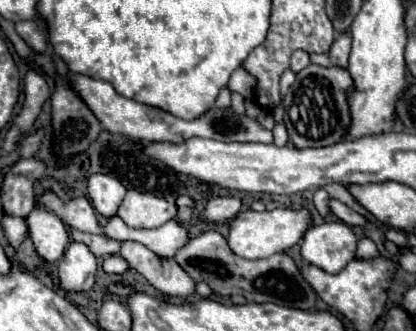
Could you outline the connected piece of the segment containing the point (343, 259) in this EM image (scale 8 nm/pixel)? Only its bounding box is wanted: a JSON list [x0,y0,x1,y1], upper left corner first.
[300,221,356,273]

